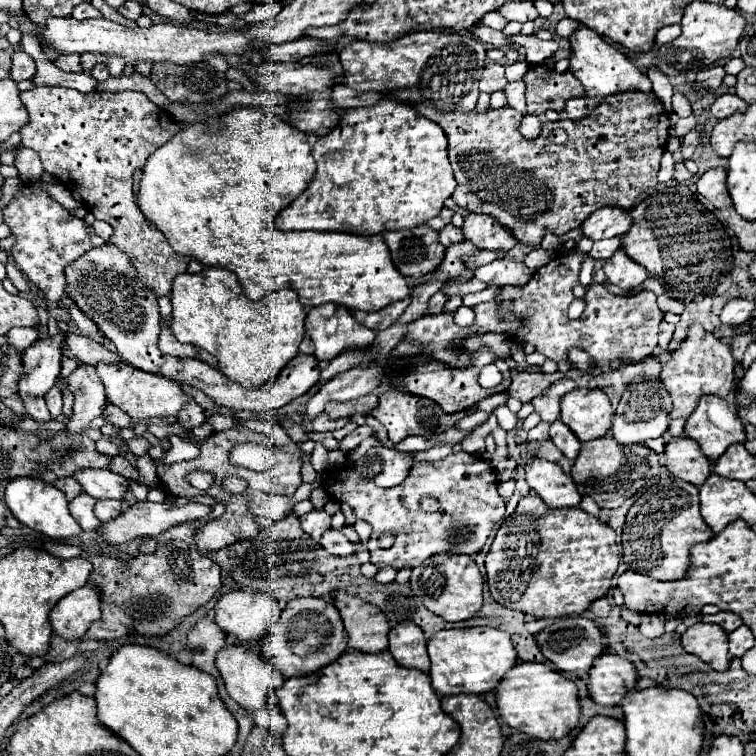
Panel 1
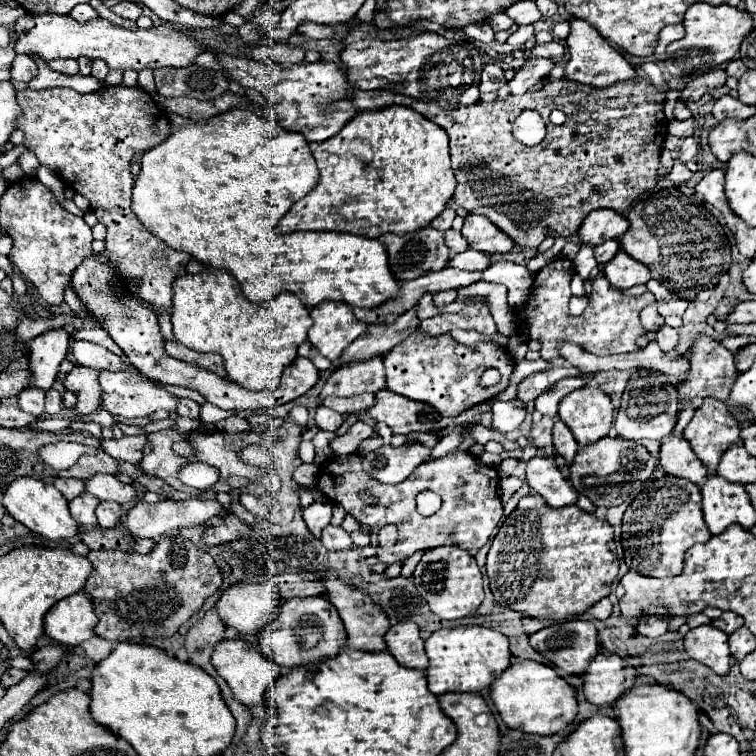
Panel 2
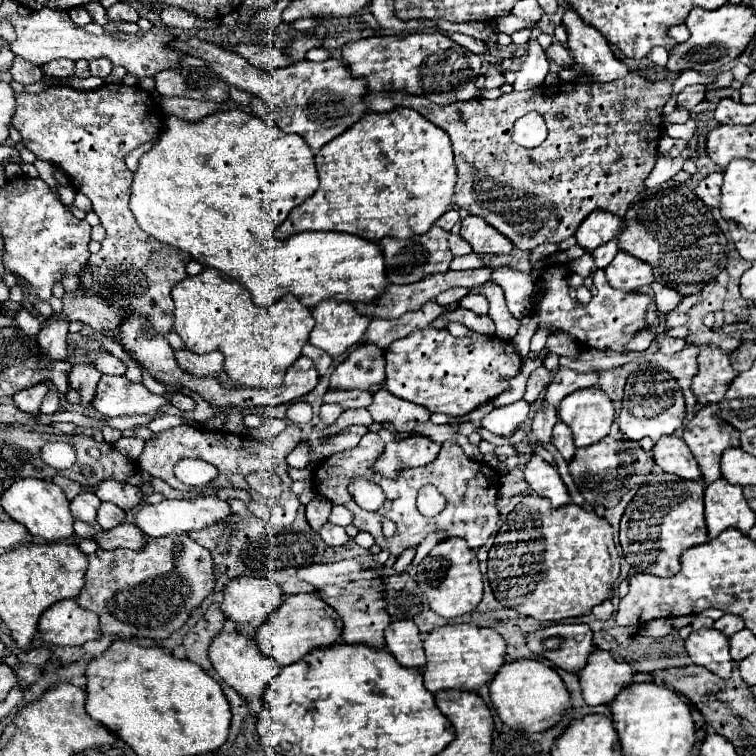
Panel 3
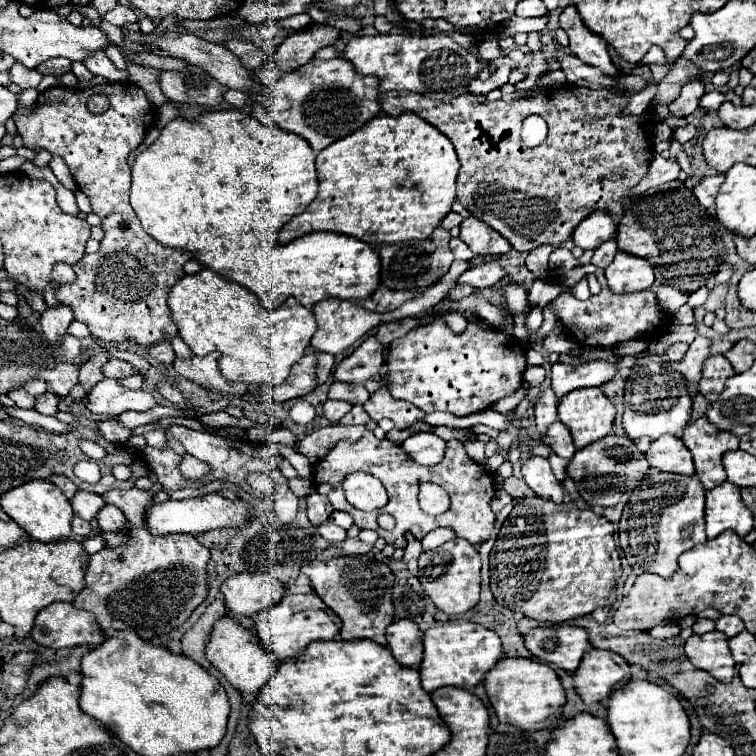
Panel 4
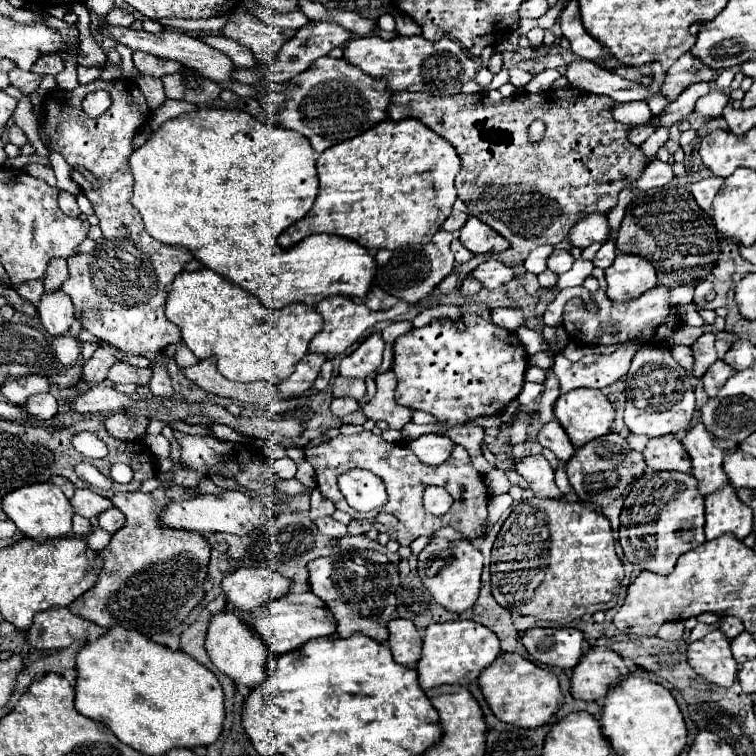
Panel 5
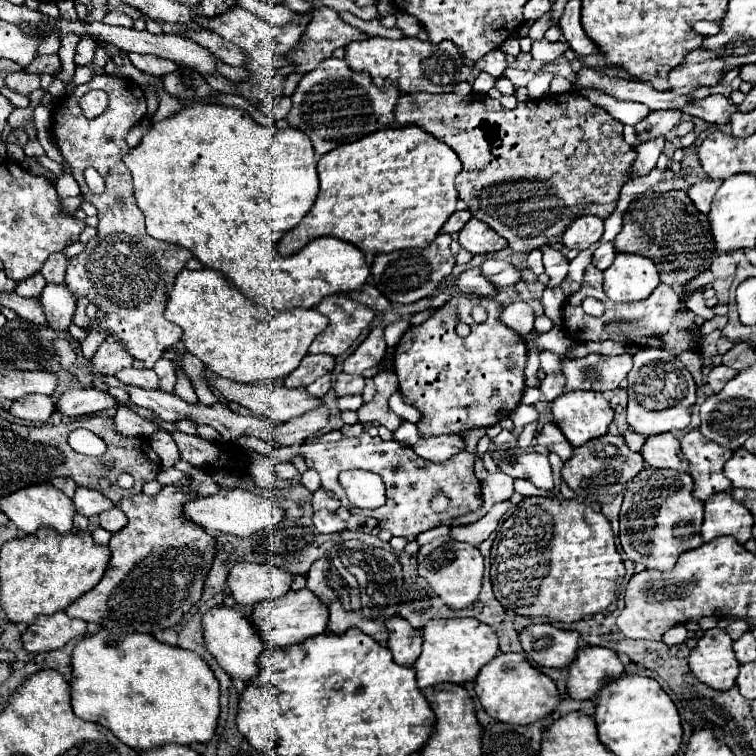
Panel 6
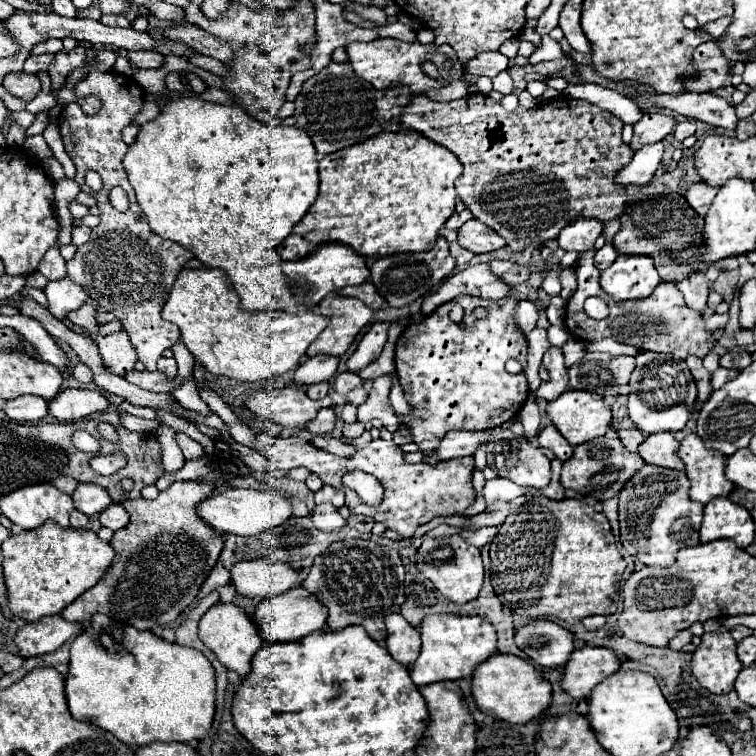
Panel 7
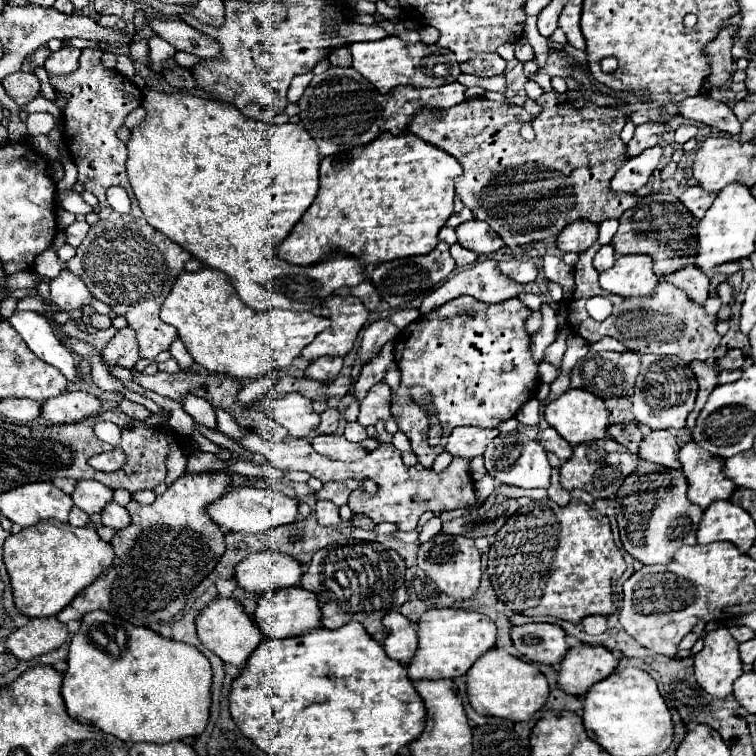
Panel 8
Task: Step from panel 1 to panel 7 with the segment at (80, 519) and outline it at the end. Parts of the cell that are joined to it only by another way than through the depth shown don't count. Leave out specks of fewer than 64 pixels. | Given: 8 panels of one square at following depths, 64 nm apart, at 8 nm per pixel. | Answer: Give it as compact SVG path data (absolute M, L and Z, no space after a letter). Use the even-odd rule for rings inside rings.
M86 482L78 484L78 488L72 494L72 500L74 500L74 506L80 512L84 512L86 516L100 514L102 510L106 510L112 504L110 494L102 486L98 486L98 484L86 484Z

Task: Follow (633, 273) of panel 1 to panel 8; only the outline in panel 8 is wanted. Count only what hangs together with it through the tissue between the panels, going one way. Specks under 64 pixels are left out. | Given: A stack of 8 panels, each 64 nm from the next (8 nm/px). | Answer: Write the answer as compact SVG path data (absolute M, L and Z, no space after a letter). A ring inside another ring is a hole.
M648 254L620 256L610 270L600 274L600 286L618 296L648 296L658 280Z

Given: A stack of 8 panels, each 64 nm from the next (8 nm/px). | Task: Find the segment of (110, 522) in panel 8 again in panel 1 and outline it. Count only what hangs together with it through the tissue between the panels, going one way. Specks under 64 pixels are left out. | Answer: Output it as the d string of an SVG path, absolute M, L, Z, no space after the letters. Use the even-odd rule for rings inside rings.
M98 500L94 506L94 512L102 524L110 522L110 520L118 518L118 514L122 512L122 502L120 500Z

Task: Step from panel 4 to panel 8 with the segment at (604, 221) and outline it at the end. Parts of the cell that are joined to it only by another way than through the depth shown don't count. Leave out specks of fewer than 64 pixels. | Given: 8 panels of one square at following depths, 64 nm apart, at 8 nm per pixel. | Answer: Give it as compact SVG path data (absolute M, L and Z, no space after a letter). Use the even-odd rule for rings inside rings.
M572 222L570 226L566 226L566 230L562 230L556 236L556 248L560 252L584 252L586 248L590 248L598 238L598 224L594 222Z

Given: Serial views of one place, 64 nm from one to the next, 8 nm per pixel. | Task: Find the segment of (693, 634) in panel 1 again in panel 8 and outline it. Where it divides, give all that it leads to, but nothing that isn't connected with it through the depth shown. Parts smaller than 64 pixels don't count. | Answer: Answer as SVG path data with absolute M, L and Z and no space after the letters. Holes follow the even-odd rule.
M718 628L706 634L704 648L694 656L694 674L702 690L714 698L732 694L732 684L742 676L744 664L738 654L738 642L728 628Z

